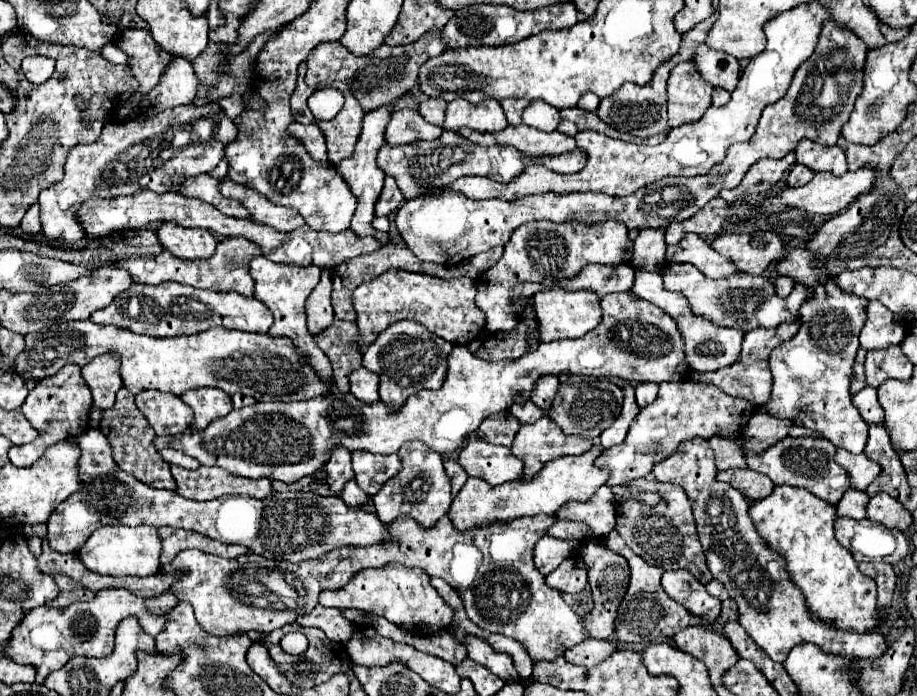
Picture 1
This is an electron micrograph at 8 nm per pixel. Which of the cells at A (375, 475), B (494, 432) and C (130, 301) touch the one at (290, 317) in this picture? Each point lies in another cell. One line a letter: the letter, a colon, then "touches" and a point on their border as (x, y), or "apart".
A: apart
B: apart
C: touches (266, 309)

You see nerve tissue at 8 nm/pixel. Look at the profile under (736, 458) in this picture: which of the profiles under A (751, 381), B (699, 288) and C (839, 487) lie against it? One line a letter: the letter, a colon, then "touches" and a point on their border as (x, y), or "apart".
A: apart
B: apart
C: touches (738, 446)

